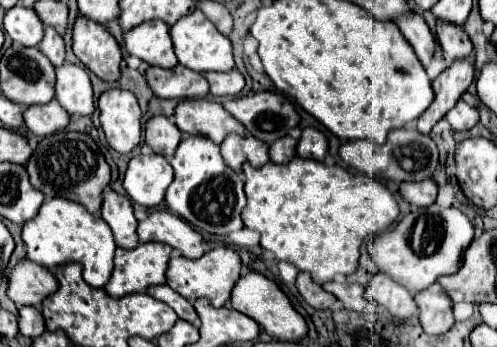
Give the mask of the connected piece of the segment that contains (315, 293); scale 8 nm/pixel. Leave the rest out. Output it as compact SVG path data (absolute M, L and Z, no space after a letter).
M299 272L297 282L295 282L299 294L305 298L305 302L317 310L327 310L333 306L333 302L337 300L333 294L325 292L319 284L311 282L311 276L307 272Z

